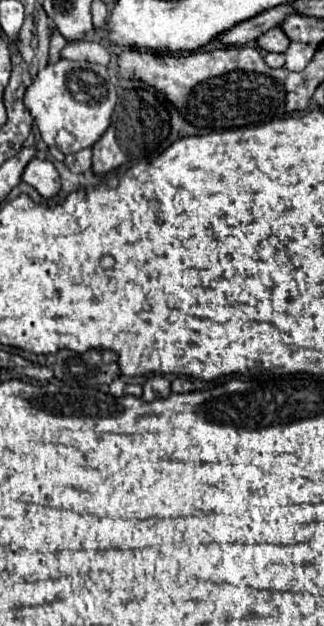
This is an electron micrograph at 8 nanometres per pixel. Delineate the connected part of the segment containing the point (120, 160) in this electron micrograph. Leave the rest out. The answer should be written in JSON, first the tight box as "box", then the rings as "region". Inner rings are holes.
{"box":[92,128,130,174],"region":[[[114,128],[106,130],[104,136],[92,146],[94,148],[94,158],[92,158],[92,170],[96,174],[106,174],[114,168],[118,168],[120,164],[124,164],[126,160],[130,160],[124,148],[126,144],[122,142],[122,148],[116,144],[116,136],[114,136]],[[124,150],[124,152],[122,152]],[[118,152],[118,154],[116,154]]]}

